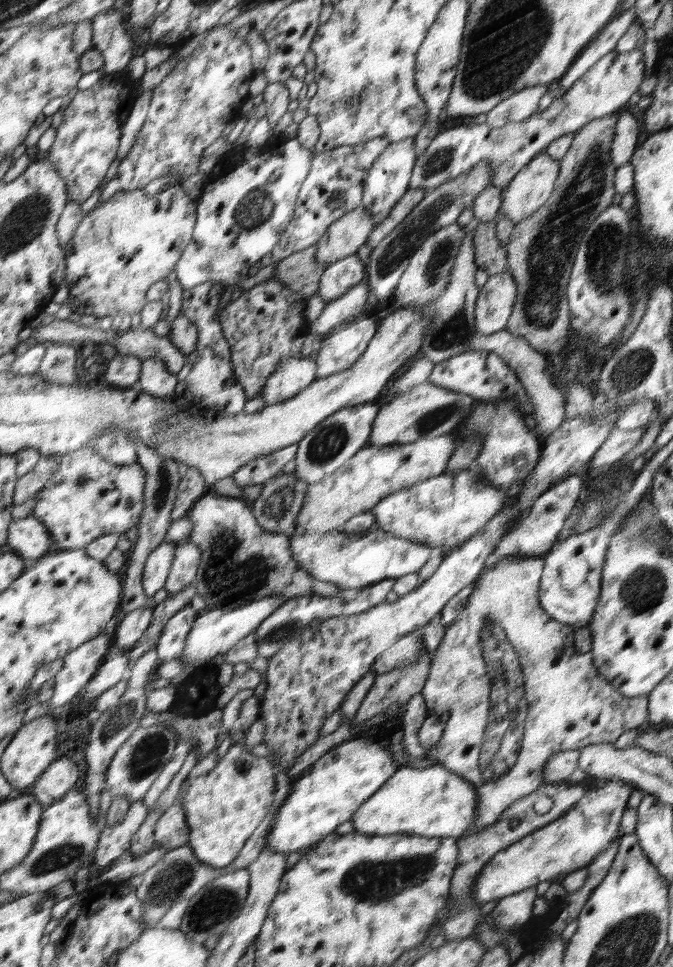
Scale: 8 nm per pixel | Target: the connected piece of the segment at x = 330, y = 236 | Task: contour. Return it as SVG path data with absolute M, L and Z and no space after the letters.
M364 207L358 208L329 227L316 244L317 259L328 264L345 259L358 252L373 232L373 214Z

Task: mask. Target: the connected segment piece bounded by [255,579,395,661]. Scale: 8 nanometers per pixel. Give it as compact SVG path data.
M395 579L381 580L380 583L374 583L364 588L340 589L338 594L335 594L333 597L303 596L294 597L288 600L288 602L284 602L277 611L257 627L255 634L259 647L258 657L266 658L268 661L284 649L290 641L298 639L298 636L301 636L314 620L328 620L333 616L340 615L352 616L353 614L366 612L377 604L384 603L386 594L392 590L394 581Z

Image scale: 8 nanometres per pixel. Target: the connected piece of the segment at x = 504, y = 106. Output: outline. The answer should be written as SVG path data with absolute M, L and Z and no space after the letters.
M536 84L530 88L524 88L516 95L498 103L492 111L486 113L486 124L490 128L502 128L510 122L522 122L532 114L538 112L538 102L547 92L547 85Z

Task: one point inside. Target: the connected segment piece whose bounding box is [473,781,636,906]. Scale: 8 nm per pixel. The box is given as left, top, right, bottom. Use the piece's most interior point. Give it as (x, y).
(572, 842)

